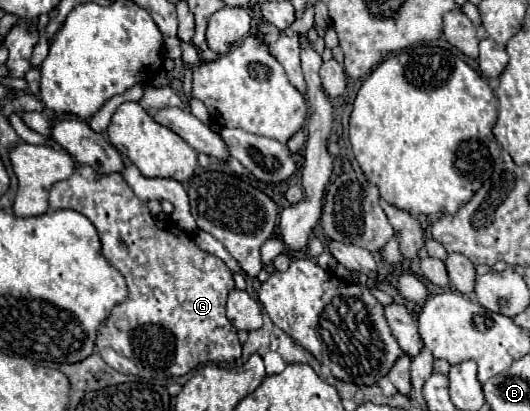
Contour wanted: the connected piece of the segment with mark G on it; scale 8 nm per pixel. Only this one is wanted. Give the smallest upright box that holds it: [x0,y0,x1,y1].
[49,166,241,378]

